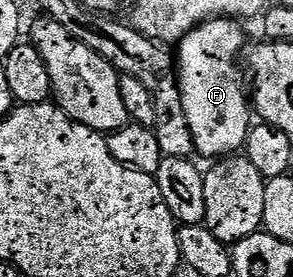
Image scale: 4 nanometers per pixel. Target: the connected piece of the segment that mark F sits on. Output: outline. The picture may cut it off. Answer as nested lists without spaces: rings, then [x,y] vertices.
[[[228,16],[211,18],[201,26],[193,29],[187,37],[182,38],[175,58],[179,63],[179,81],[181,83],[181,99],[187,116],[189,127],[193,132],[193,145],[210,160],[226,159],[230,155],[246,149],[249,134],[255,127],[255,109],[251,101],[250,91],[245,91],[245,82],[241,79],[241,70],[237,67],[237,57],[245,46],[245,30],[240,21]]]

